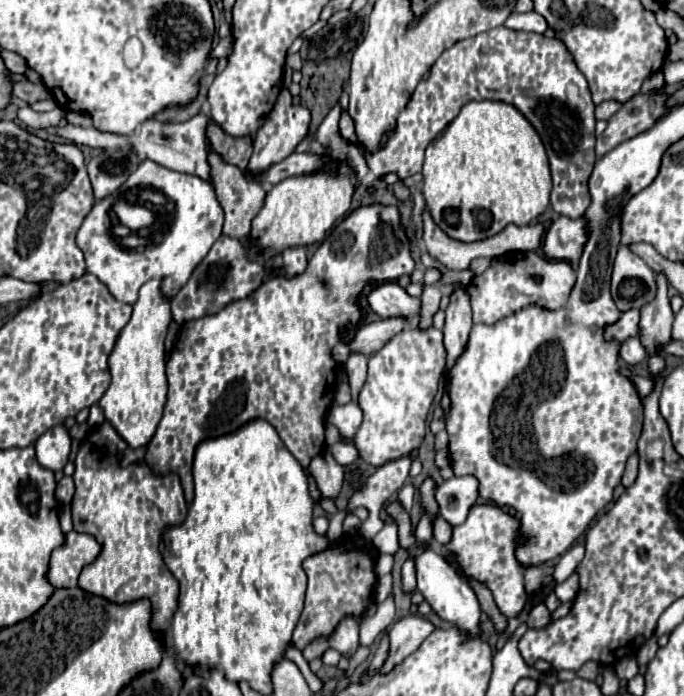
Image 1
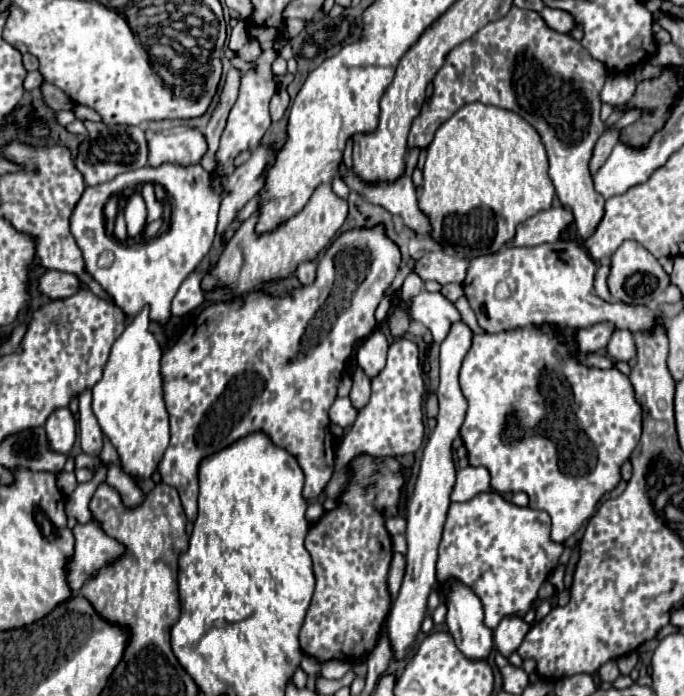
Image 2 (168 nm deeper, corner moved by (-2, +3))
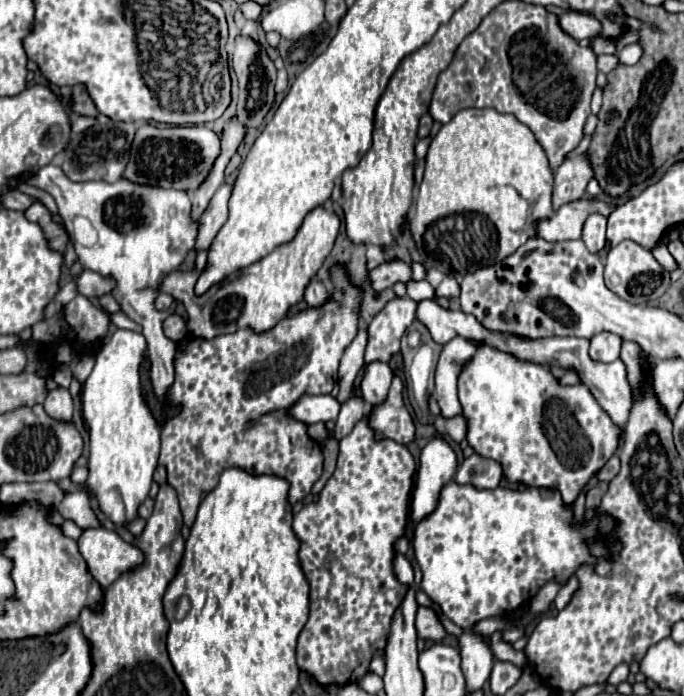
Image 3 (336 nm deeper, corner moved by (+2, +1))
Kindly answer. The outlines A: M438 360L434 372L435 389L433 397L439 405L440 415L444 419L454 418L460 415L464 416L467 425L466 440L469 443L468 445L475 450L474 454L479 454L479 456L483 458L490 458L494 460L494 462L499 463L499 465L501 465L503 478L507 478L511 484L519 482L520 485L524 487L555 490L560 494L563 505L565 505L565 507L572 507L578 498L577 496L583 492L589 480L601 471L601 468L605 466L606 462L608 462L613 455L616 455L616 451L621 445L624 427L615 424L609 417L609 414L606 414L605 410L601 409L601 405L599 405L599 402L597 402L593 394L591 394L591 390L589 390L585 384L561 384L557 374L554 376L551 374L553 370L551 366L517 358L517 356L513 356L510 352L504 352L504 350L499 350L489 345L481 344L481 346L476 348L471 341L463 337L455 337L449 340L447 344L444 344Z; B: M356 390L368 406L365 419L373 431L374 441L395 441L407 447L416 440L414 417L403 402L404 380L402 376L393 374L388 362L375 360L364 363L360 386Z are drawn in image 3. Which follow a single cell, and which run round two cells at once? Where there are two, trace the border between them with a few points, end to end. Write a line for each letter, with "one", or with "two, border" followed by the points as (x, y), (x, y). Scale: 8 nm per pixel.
A: two, border (477, 348), (463, 364), (457, 377), (457, 397), (462, 414)
B: two, border (394, 374), (384, 398), (368, 407)

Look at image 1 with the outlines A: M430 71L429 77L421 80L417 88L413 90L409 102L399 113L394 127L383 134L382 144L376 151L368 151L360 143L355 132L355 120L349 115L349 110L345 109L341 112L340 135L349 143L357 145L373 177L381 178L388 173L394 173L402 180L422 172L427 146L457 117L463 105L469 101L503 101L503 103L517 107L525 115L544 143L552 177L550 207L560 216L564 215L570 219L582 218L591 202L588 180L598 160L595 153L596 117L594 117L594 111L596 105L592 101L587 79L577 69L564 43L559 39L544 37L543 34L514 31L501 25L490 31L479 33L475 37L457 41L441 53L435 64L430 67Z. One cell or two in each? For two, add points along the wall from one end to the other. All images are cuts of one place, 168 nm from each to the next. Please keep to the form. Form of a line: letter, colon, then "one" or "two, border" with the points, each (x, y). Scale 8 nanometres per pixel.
A: one

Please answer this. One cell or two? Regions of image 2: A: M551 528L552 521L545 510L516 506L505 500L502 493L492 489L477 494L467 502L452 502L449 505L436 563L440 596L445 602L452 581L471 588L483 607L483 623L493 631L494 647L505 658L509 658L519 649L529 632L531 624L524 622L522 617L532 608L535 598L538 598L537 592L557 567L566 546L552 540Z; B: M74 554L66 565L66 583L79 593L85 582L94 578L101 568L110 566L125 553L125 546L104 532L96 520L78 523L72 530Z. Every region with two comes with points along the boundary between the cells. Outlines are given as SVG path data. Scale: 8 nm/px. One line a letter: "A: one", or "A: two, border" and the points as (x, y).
A: two, border (521, 617), (507, 615), (493, 631)
B: one

